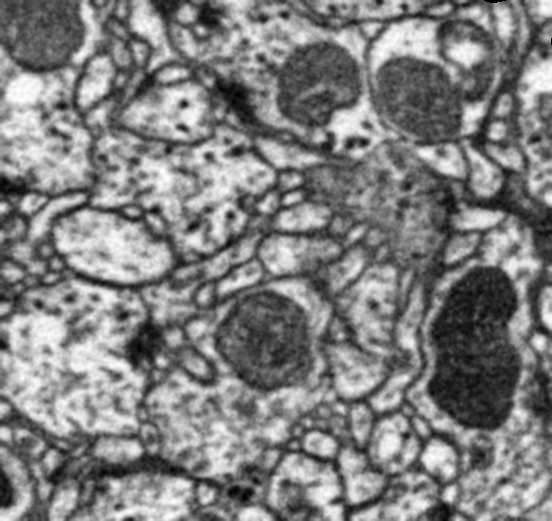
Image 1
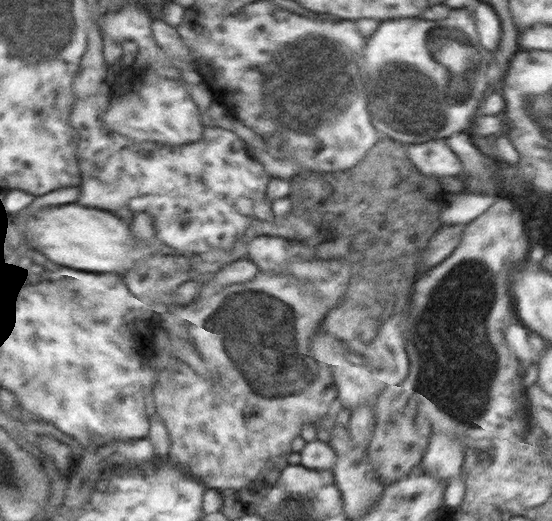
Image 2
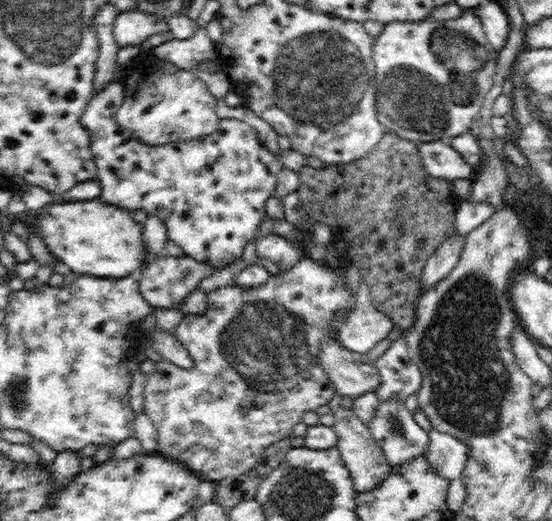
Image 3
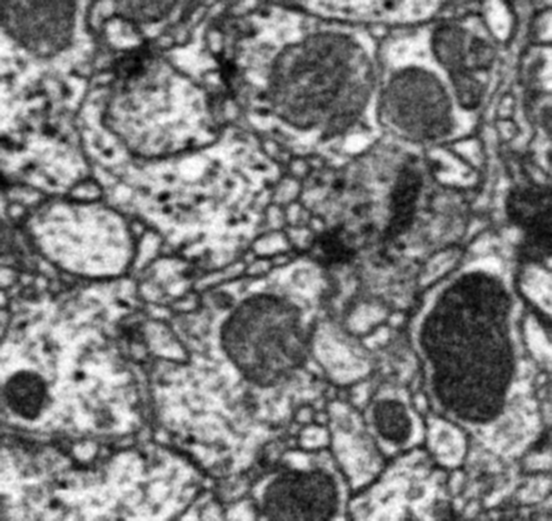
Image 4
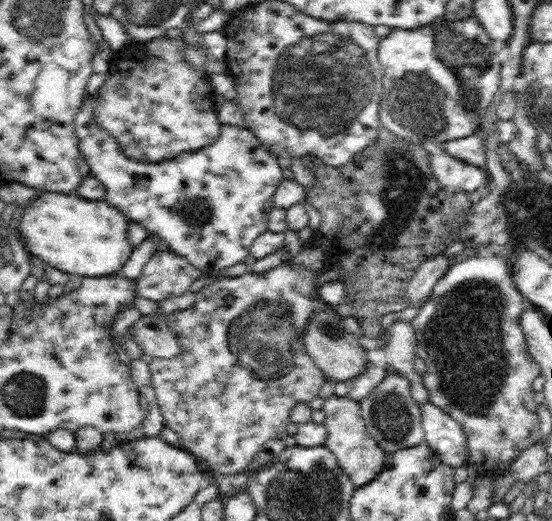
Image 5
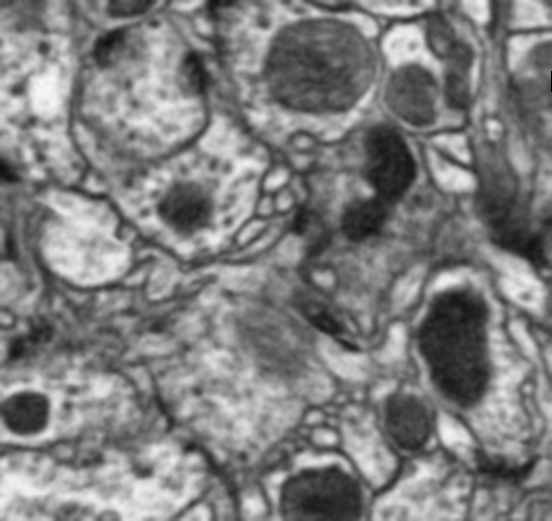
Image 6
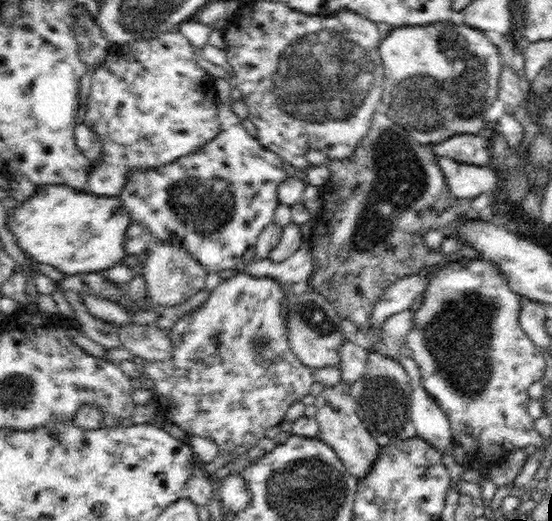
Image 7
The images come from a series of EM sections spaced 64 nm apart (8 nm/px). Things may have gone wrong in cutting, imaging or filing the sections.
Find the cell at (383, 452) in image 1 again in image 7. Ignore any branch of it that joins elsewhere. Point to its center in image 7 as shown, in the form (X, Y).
(382, 401)

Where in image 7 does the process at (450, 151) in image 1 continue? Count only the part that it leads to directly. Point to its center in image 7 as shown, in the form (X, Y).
(463, 182)

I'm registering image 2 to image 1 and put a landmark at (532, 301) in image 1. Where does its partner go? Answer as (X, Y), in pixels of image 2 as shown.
(513, 294)

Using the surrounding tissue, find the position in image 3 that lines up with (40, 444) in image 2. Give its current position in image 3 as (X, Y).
(13, 452)

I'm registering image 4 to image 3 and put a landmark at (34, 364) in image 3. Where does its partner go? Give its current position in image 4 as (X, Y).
(40, 365)

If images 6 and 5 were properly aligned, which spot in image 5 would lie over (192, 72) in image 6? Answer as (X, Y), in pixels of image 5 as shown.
(207, 91)

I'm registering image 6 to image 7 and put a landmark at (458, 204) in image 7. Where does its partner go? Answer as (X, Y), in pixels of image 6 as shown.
(444, 203)

